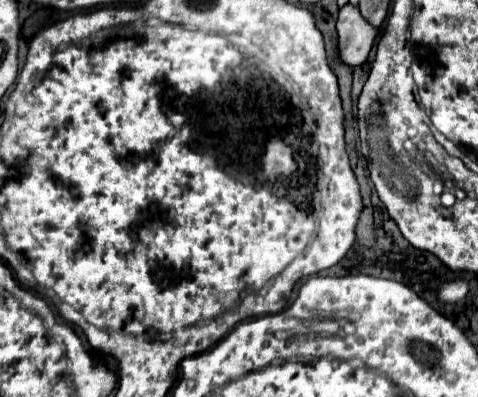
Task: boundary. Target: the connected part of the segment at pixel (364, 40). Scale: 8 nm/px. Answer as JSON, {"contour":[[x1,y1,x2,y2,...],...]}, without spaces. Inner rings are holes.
{"contour":[[345,4,339,10,337,18,339,32,339,48,343,62,355,66,367,60,375,38,379,36,379,28,363,18,359,6]]}

